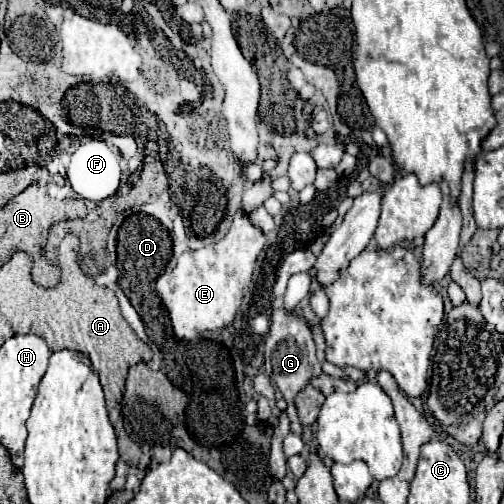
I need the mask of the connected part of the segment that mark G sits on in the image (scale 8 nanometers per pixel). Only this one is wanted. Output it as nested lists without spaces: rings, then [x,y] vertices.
[[[275,308],[271,314],[271,326],[265,338],[265,372],[271,378],[273,386],[281,393],[283,399],[287,402],[287,416],[291,420],[291,432],[301,436],[303,434],[303,426],[297,418],[297,410],[295,410],[295,397],[301,391],[305,384],[309,384],[311,378],[317,378],[323,374],[321,364],[315,356],[315,342],[313,342],[313,334],[303,318],[301,312],[297,310],[285,310]]]

